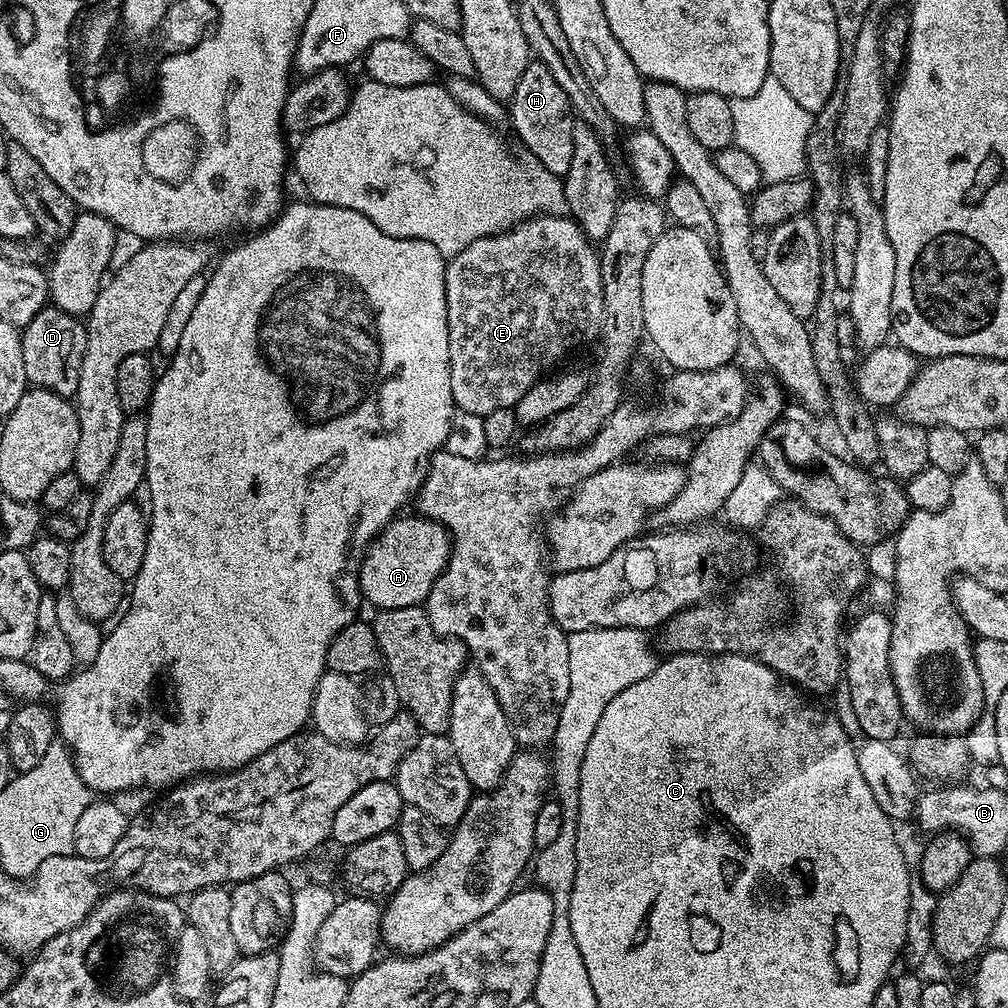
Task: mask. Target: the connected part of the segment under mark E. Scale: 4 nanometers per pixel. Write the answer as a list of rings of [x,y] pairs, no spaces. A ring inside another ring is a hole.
[[[537,214],[529,220],[521,220],[512,225],[506,232],[496,236],[483,236],[478,242],[470,242],[466,250],[447,261],[444,270],[444,285],[446,286],[446,318],[448,319],[448,353],[450,354],[450,390],[452,403],[461,412],[469,412],[483,417],[494,410],[503,408],[515,409],[516,403],[530,390],[530,386],[537,384],[549,370],[555,369],[560,359],[571,348],[579,344],[595,341],[600,335],[600,327],[604,321],[604,303],[602,302],[602,270],[600,258],[593,241],[585,236],[583,230],[576,225],[576,221],[567,215],[553,216],[551,214]]]

